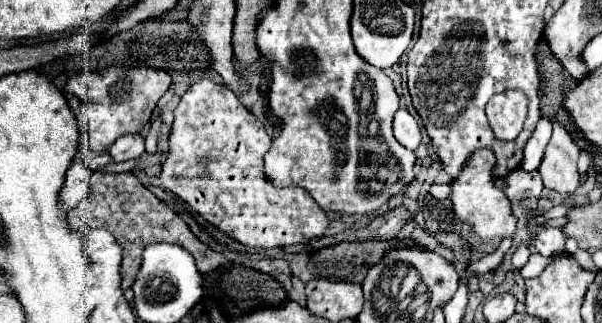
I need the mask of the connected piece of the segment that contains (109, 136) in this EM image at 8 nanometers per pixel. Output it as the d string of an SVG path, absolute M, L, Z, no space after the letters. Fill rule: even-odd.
M108 68L72 78L72 84L68 84L68 92L78 96L82 102L86 114L86 132L90 136L90 148L102 152L112 146L114 138L122 134L140 132L142 126L150 120L156 102L170 88L170 84L170 74L152 68Z

